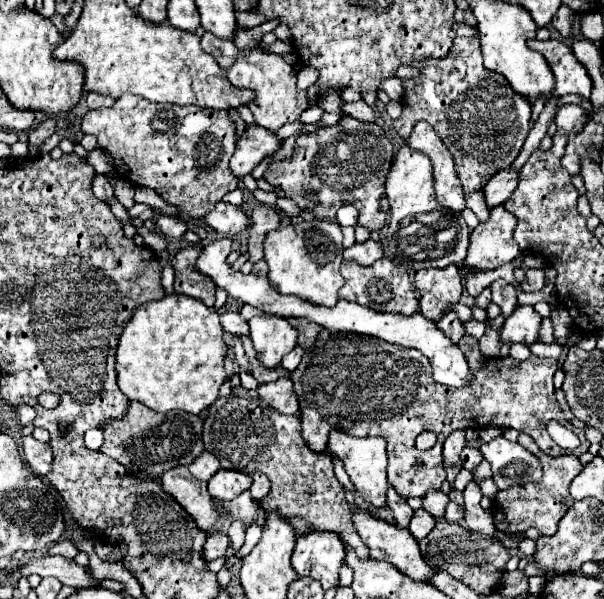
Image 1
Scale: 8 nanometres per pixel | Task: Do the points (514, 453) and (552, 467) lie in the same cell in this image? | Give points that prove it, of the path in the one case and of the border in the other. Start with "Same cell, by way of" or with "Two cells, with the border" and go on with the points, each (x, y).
Two cells, with the border (499, 490), (510, 489), (527, 482), (539, 482), (542, 479), (543, 468), (540, 459), (518, 442)

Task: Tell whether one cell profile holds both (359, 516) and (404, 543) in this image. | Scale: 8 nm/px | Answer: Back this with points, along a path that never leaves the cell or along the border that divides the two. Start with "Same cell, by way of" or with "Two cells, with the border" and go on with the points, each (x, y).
Same cell, by way of (383, 544)

